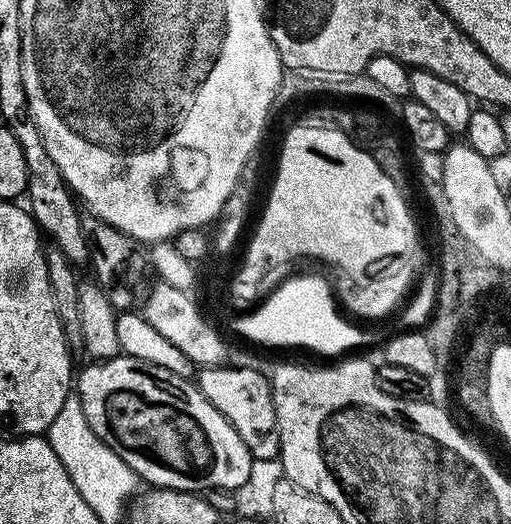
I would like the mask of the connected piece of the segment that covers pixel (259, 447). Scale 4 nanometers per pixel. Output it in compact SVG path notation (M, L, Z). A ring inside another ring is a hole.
M203 367L197 372L196 382L200 393L220 409L240 435L240 441L248 445L248 453L256 459L277 459L280 437L276 425L276 409L270 392L270 380L254 367Z

